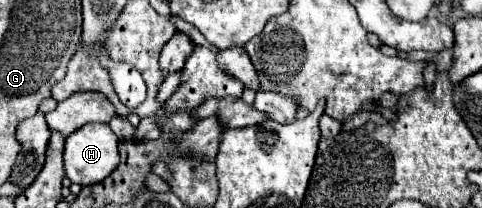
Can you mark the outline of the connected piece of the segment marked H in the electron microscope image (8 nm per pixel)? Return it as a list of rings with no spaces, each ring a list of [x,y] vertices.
[[[90,123],[74,131],[66,139],[64,147],[64,169],[66,177],[78,185],[94,185],[106,179],[118,167],[118,137],[112,133],[108,125]]]

